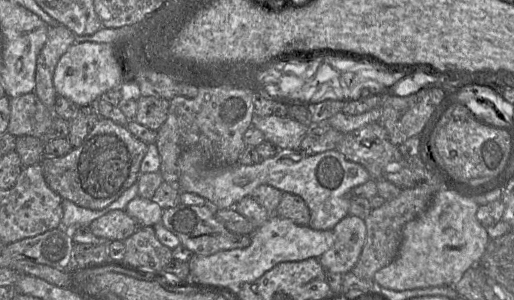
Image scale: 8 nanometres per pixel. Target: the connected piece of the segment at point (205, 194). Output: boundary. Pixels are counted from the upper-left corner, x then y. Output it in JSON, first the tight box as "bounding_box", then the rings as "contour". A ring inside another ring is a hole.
{"bounding_box":[177,146,371,230],"contour":[[[202,146],[189,147],[182,152],[178,159],[178,176],[177,187],[181,192],[200,195],[214,210],[233,208],[261,184],[298,195],[309,208],[308,226],[314,230],[333,230],[348,215],[351,190],[371,178],[366,168],[347,160],[337,150],[308,155],[300,149],[281,149],[273,157],[254,165],[215,165]]]}

